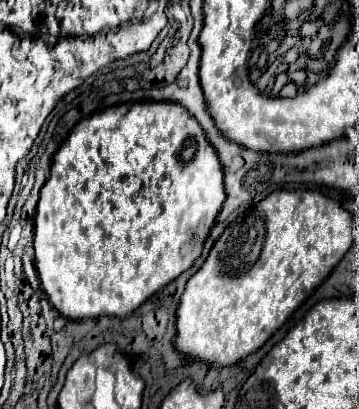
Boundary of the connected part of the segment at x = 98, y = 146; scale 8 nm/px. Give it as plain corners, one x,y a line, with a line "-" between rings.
146,101
146,103
124,103
108,107
106,111
94,113
86,119
82,119
74,131
68,135
64,145
58,149
58,153
52,159
50,165
50,177
44,183
40,191
40,201
36,207
36,219
34,219
34,251
36,251
36,271
40,285
50,301
50,305
68,319
94,319
94,317
128,317
132,311
136,311
148,297
152,297
158,289
174,281
178,275
188,271
192,263
200,257
204,241
210,235
210,229
224,207
226,191
224,191
224,173
218,159
218,153
206,139
202,127
198,127
198,121
190,117
190,113
170,101

